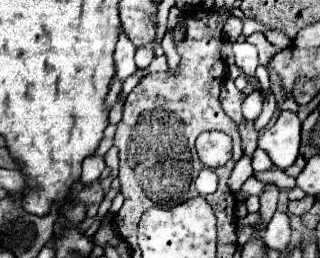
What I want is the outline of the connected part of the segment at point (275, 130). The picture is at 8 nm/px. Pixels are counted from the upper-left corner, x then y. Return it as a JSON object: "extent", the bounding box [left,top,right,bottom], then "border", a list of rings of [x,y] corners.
{"extent":[259,111,301,169],"border":[[[281,111],[277,121],[259,137],[259,147],[279,169],[287,169],[293,165],[299,153],[299,145],[301,121],[293,111]]]}

